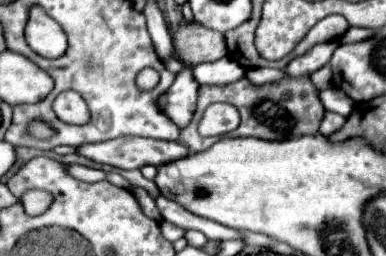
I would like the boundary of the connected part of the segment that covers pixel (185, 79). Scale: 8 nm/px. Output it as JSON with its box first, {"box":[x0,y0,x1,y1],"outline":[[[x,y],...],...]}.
{"box":[156,69,198,131],"outline":[[[184,69],[178,73],[174,85],[162,93],[156,101],[160,111],[182,131],[188,121],[192,121],[192,115],[196,111],[196,99],[198,99],[198,83],[192,77],[190,69]]]}

